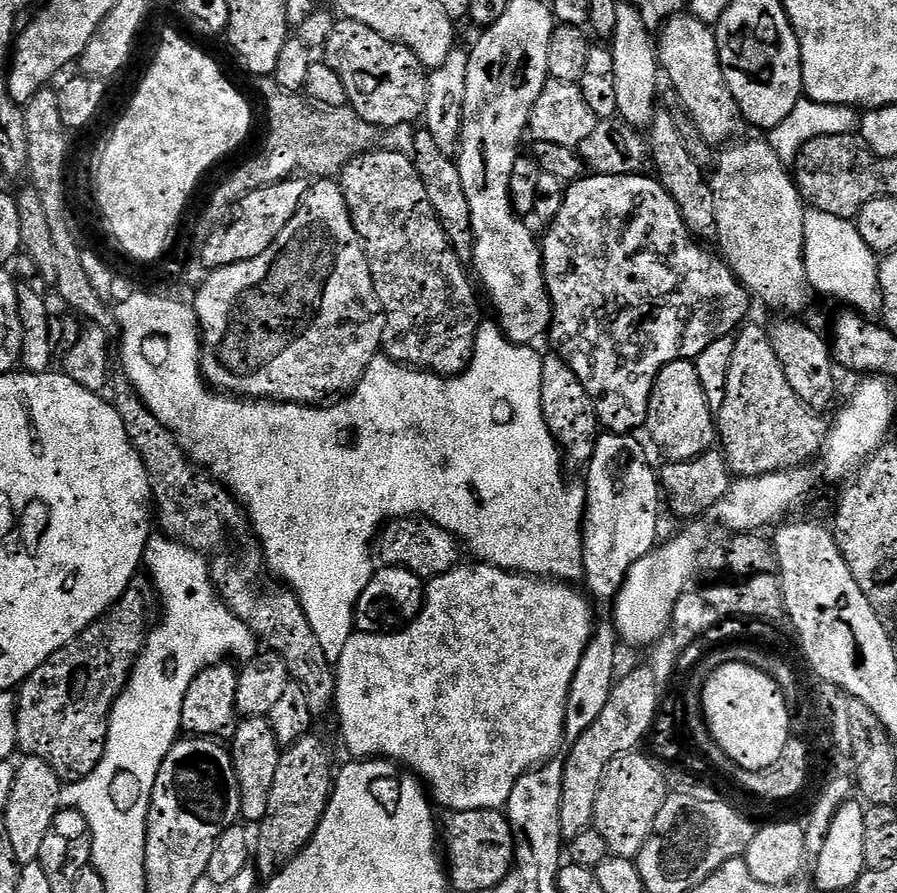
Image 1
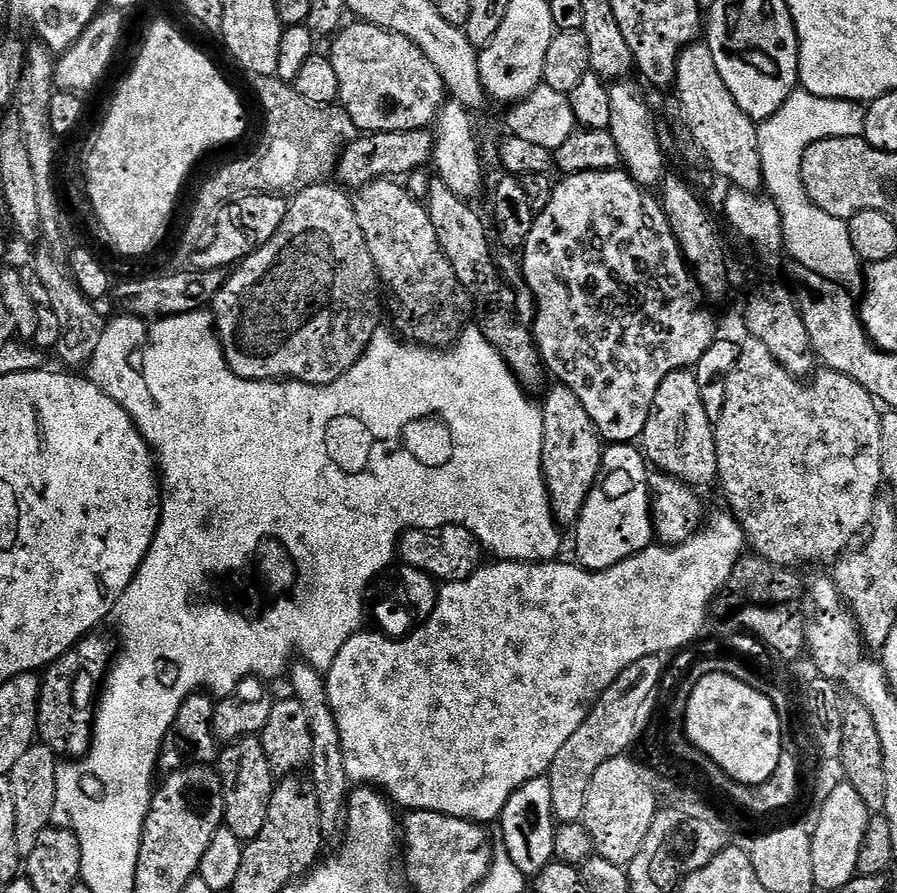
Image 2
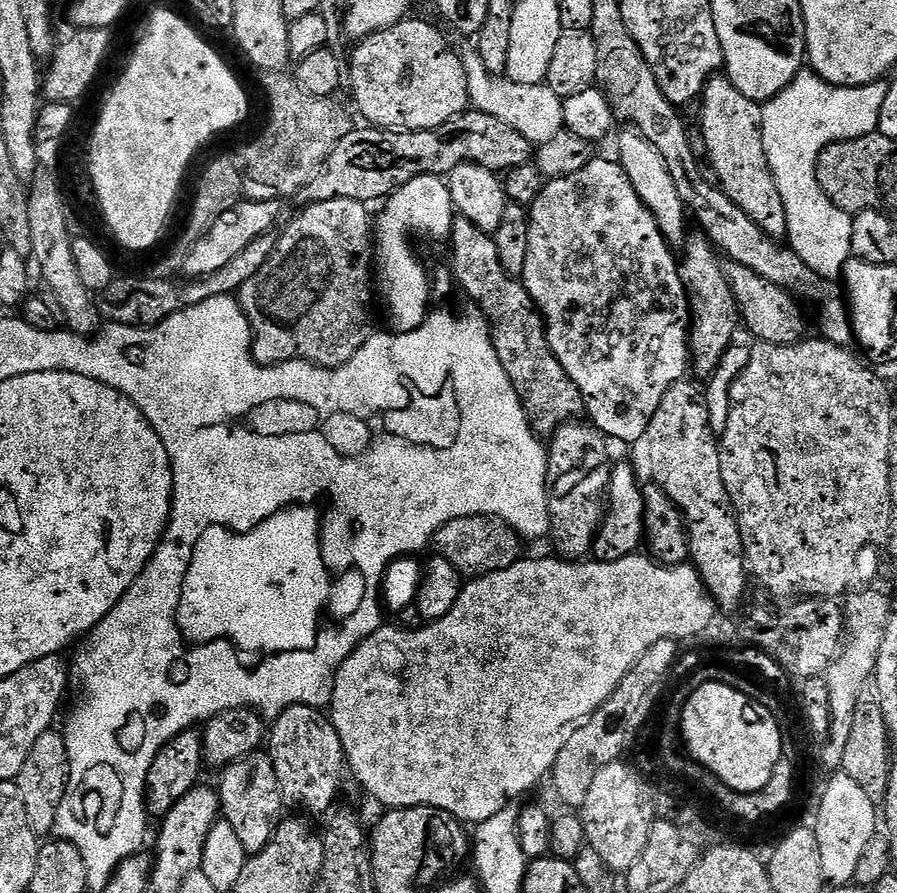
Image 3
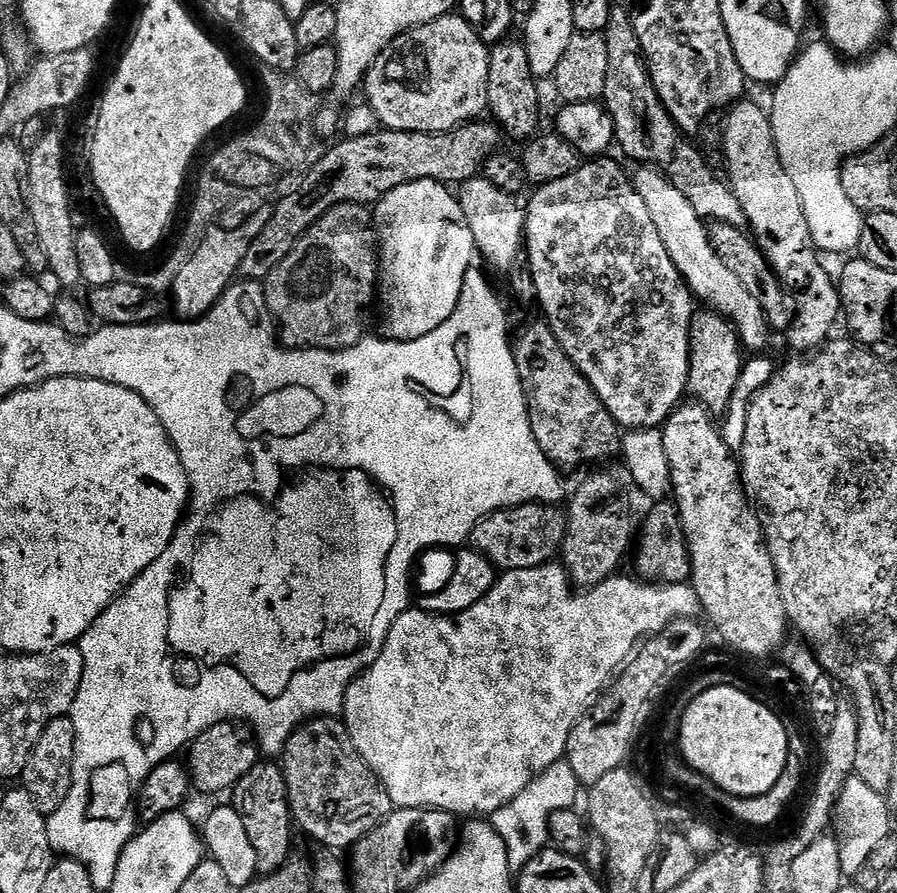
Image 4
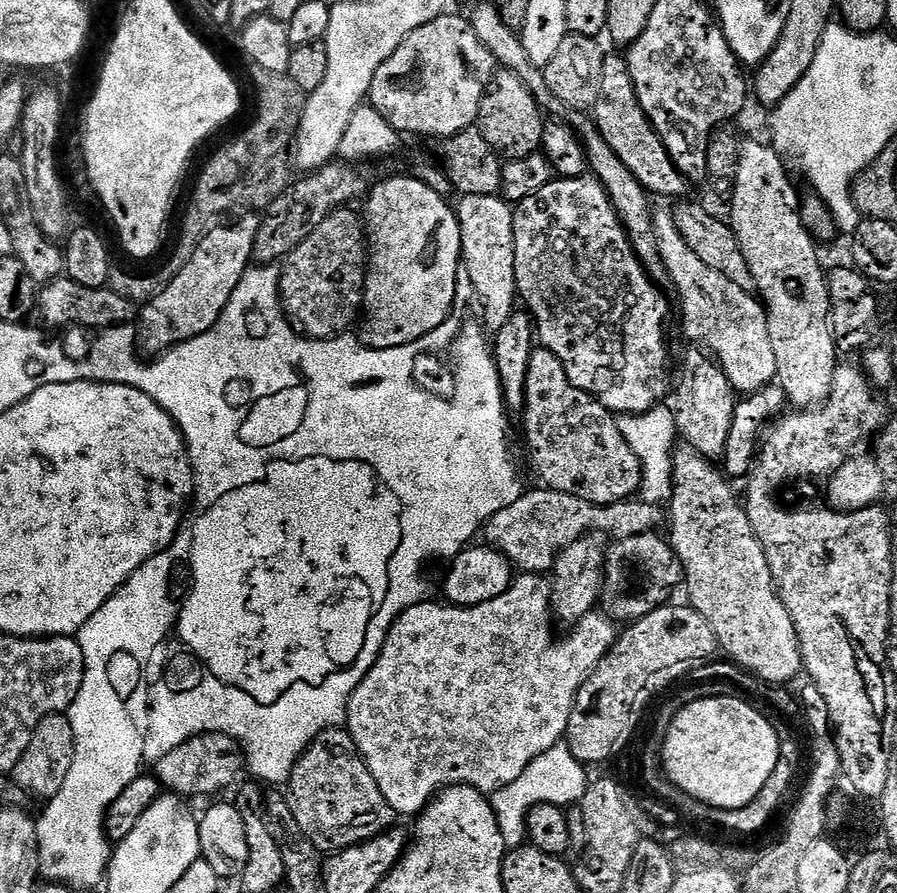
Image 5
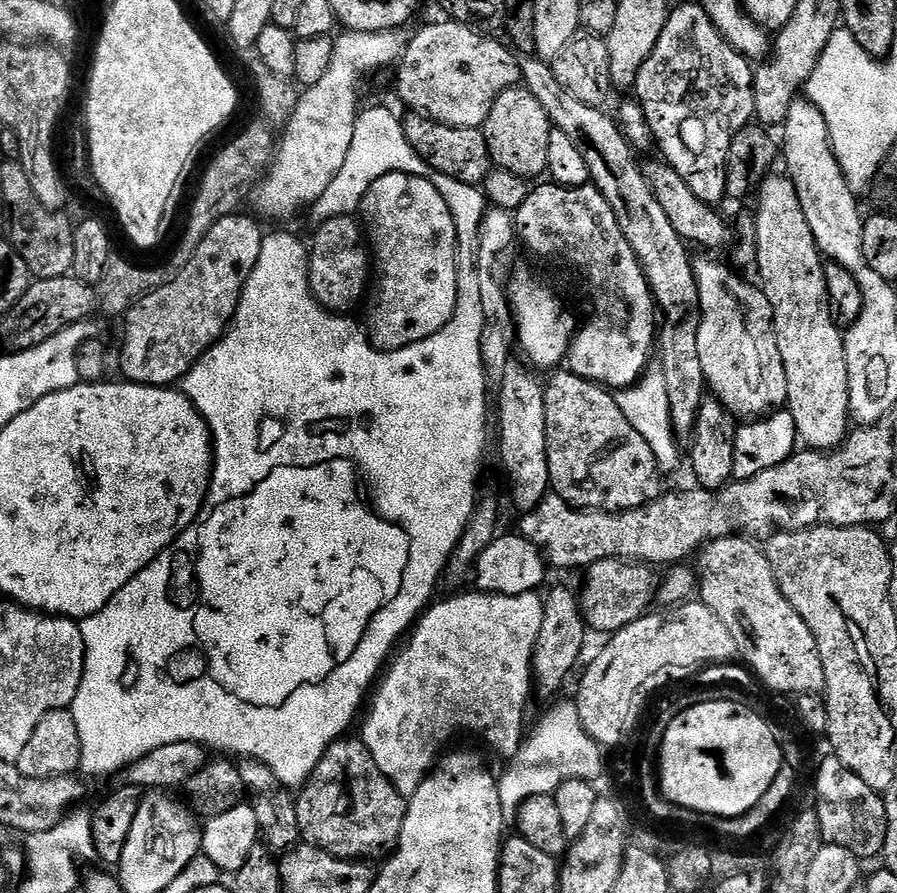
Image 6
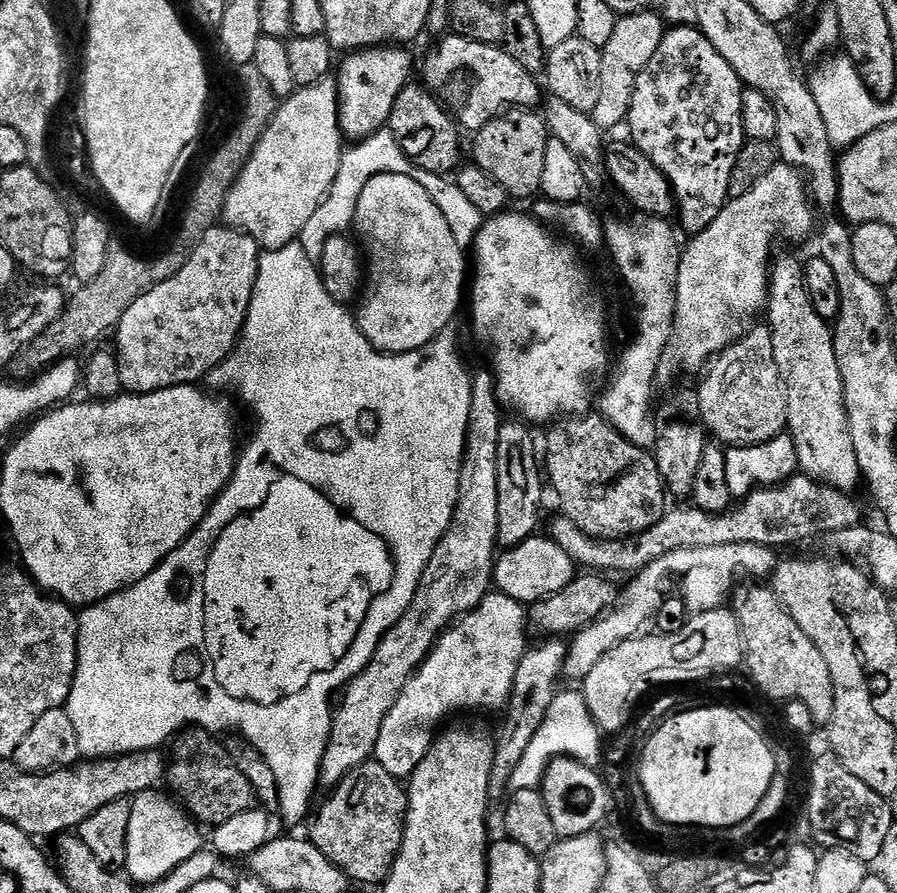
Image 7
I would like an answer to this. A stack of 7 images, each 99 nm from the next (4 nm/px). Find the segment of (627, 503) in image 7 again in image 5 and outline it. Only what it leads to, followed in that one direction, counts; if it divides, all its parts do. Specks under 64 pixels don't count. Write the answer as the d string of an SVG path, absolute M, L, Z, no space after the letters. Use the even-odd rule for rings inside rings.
M543 346L537 347L530 358L530 370L526 370L526 396L524 397L522 419L524 419L524 432L528 435L528 448L532 451L532 460L536 463L536 468L540 471L541 478L544 479L541 481L547 487L558 490L559 492L565 492L566 494L574 494L591 504L617 504L623 500L633 499L639 493L641 465L639 459L634 454L634 450L627 444L626 438L622 436L621 430L616 425L617 417L609 412L607 408L603 408L591 394L575 388L570 382L570 378L566 378L566 370L562 366L562 362L549 348Z

